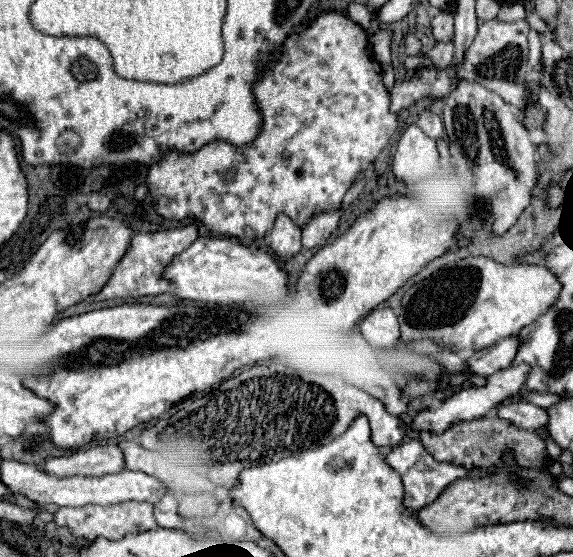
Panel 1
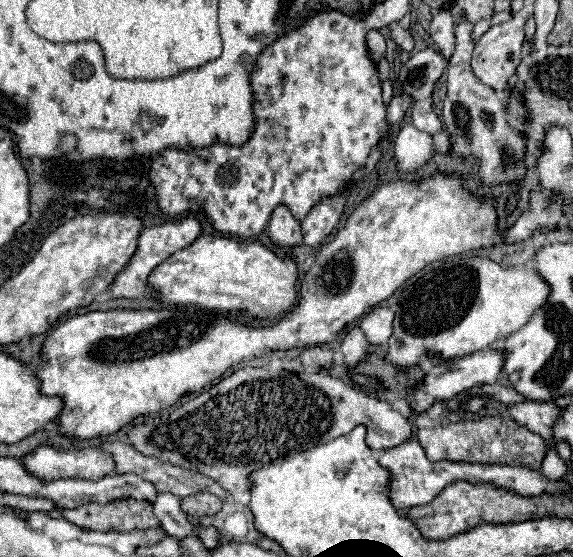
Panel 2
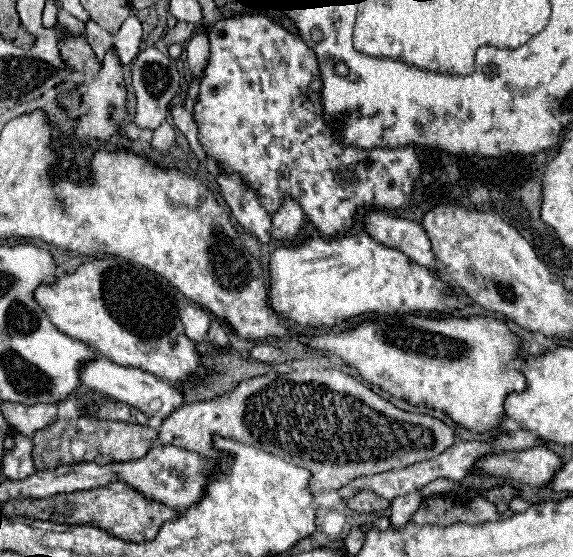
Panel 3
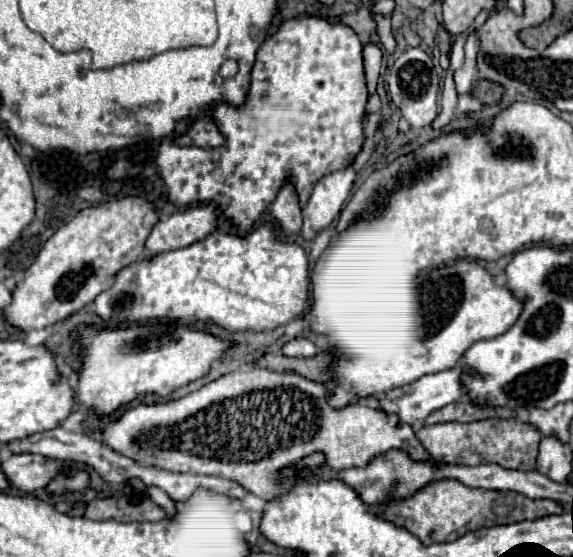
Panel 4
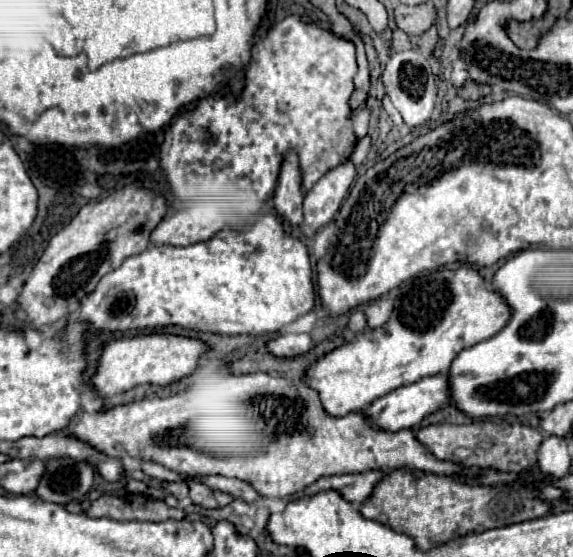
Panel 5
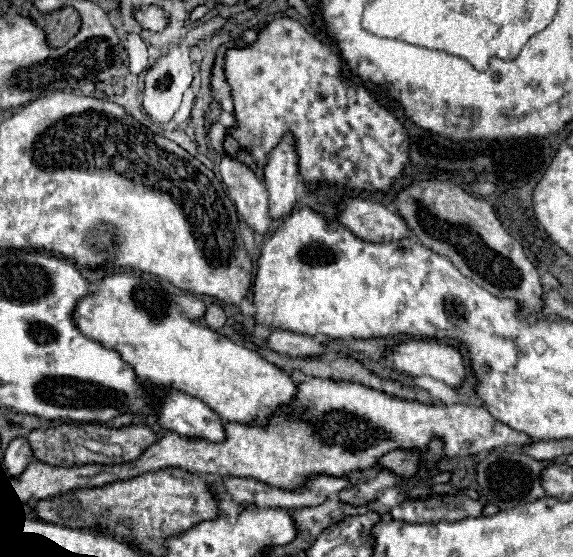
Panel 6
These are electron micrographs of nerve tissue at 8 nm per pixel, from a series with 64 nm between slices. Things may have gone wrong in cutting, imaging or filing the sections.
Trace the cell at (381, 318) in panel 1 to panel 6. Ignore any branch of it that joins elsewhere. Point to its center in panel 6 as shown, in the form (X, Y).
(193, 308)

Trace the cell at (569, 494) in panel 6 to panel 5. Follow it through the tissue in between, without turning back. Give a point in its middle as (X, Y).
(17, 477)

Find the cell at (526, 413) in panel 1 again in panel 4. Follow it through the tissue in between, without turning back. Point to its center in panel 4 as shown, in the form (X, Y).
(556, 422)

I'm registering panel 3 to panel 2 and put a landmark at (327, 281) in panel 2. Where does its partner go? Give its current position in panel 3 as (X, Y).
(245, 281)

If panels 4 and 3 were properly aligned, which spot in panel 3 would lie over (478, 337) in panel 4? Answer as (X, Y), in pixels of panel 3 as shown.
(94, 337)

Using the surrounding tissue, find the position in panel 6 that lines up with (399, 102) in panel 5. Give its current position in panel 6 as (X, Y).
(173, 102)

